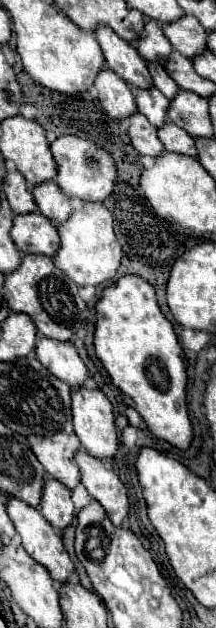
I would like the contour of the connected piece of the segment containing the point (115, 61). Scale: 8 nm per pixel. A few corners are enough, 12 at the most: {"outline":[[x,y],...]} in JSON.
{"outline":[[108,25],[94,33],[108,67],[138,89],[152,87],[146,61]]}

